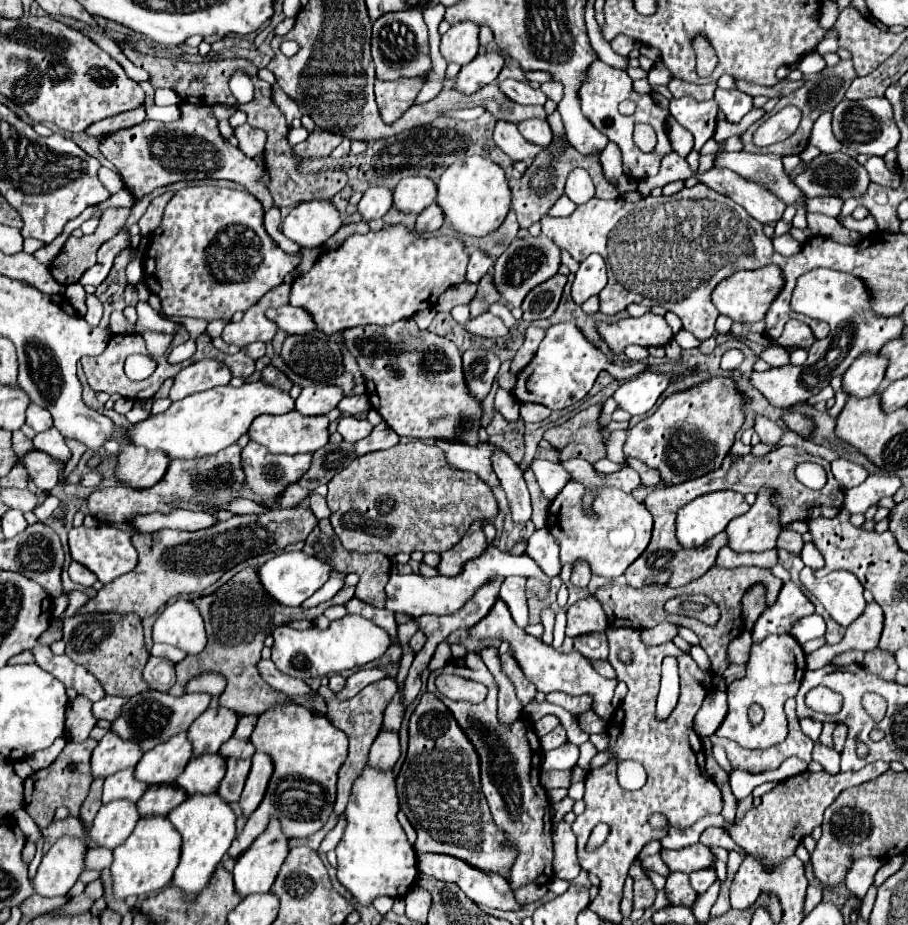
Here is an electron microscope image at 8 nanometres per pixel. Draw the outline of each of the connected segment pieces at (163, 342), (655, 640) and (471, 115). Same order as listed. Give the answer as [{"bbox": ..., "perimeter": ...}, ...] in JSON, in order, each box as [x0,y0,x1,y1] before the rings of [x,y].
[{"bbox":[141,331,171,357],"perimeter":[[[143,331],[141,333],[145,343],[147,343],[147,351],[151,357],[159,357],[167,351],[169,343],[171,343],[171,335],[167,333],[157,333],[157,331]]]},{"bbox":[643,623,679,645],"perimeter":[[[661,623],[661,625],[653,627],[653,629],[643,631],[643,641],[647,645],[661,645],[661,643],[671,641],[677,633],[679,633],[677,625],[673,625],[673,623]]]},{"bbox":[443,106,486,120],"perimeter":[[[483,106],[471,108],[471,109],[459,109],[459,110],[450,110],[443,114],[445,117],[451,117],[459,120],[472,120],[475,119],[475,115],[479,116],[486,112],[486,109]]]}]

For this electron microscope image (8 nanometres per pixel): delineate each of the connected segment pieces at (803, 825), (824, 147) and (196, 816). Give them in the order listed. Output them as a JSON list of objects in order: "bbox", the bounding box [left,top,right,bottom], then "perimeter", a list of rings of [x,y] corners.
[{"bbox":[661,761,889,865],"perimeter":[[[885,761],[869,763],[867,767],[863,767],[859,771],[849,771],[849,773],[839,773],[839,775],[829,775],[825,771],[821,771],[821,773],[803,771],[799,775],[795,775],[795,777],[779,781],[769,793],[765,793],[761,797],[761,805],[749,809],[743,815],[743,819],[727,823],[723,819],[723,815],[707,815],[707,817],[699,819],[689,829],[675,829],[675,827],[671,827],[669,833],[661,839],[661,845],[663,845],[663,849],[681,849],[685,845],[697,843],[701,833],[707,827],[723,827],[723,829],[729,831],[733,841],[743,851],[753,853],[757,857],[763,857],[767,861],[767,865],[771,865],[771,863],[777,863],[777,861],[781,861],[785,857],[791,857],[795,853],[795,847],[803,841],[803,837],[809,835],[813,831],[813,827],[821,825],[825,809],[837,799],[837,795],[843,789],[861,785],[861,783],[871,781],[871,779],[877,779],[885,771],[889,771],[889,763],[885,763]]]},{"bbox":[811,113,843,153],"perimeter":[[[823,113],[811,131],[811,145],[819,147],[823,153],[837,153],[843,149],[843,143],[839,143],[831,131],[831,113]]]},{"bbox":[167,793,237,901],"perimeter":[[[195,793],[187,801],[183,801],[179,807],[175,807],[167,817],[183,837],[181,861],[179,861],[179,867],[175,869],[171,883],[177,885],[179,889],[183,889],[187,901],[193,901],[195,895],[201,893],[201,889],[205,889],[217,863],[223,859],[223,855],[231,847],[231,843],[235,839],[235,819],[237,817],[235,817],[235,811],[231,809],[231,805],[225,799],[217,797],[217,793],[211,793],[211,795]]]}]

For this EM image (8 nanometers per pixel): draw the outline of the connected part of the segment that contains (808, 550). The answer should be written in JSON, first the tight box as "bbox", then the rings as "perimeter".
{"bbox":[801,543,825,569],"perimeter":[[[805,543],[803,551],[801,551],[801,559],[807,567],[813,567],[813,569],[823,569],[825,567],[825,559],[823,559],[821,551],[815,549],[813,543]]]}

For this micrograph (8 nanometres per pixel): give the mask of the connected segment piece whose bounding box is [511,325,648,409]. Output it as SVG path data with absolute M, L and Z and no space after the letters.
M555 325L547 329L545 339L539 345L539 351L517 375L517 383L511 389L511 395L519 403L539 403L549 409L565 409L579 403L591 391L601 371L607 371L615 379L622 380L638 375L648 367L641 362L626 367L611 365L609 359L591 341L587 341L587 337L575 325L557 325L557 327L561 329L555 331Z

